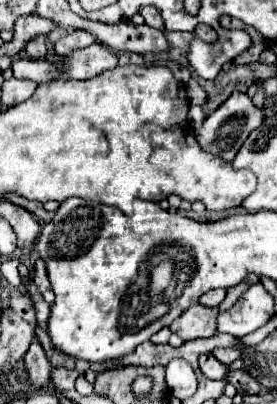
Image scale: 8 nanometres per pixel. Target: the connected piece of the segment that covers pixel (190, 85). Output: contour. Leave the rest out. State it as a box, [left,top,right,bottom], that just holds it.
[186,78,208,106]

